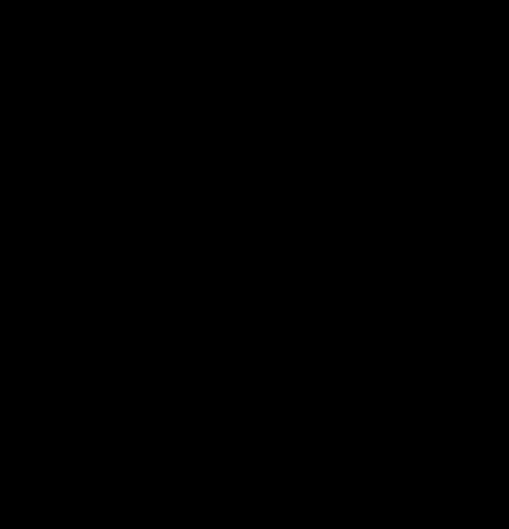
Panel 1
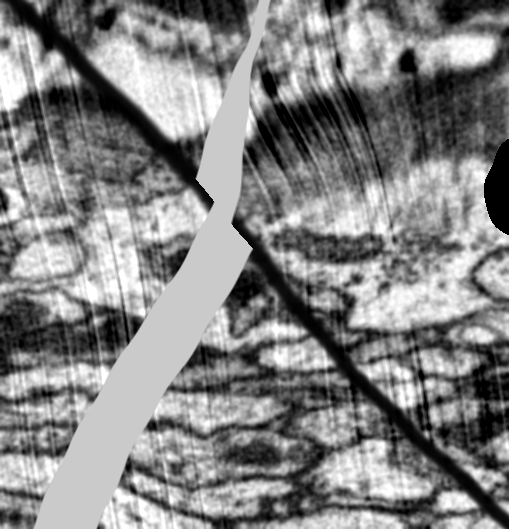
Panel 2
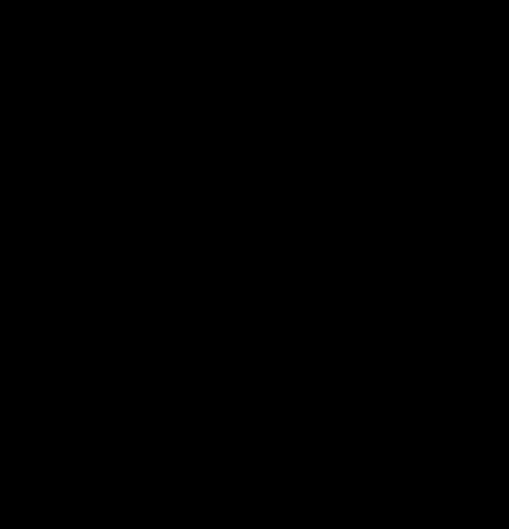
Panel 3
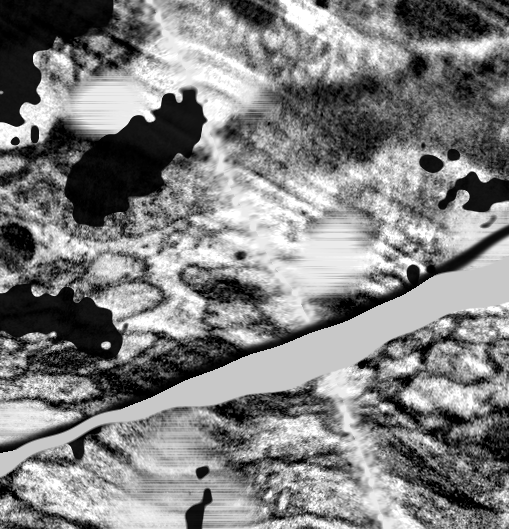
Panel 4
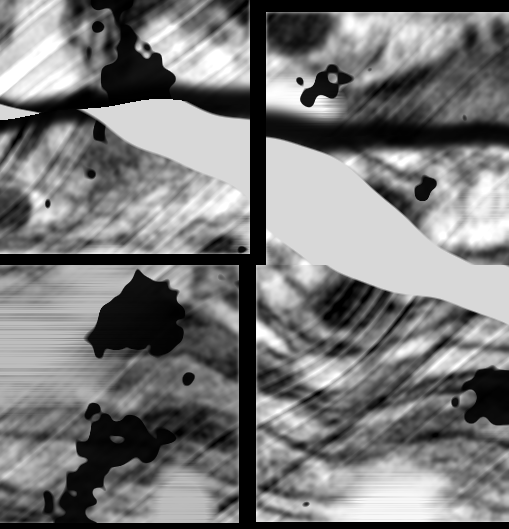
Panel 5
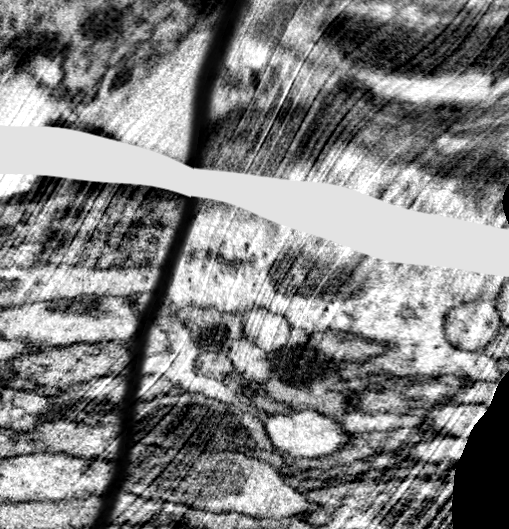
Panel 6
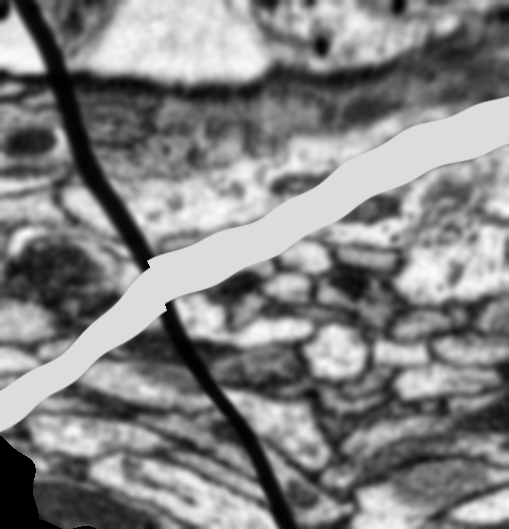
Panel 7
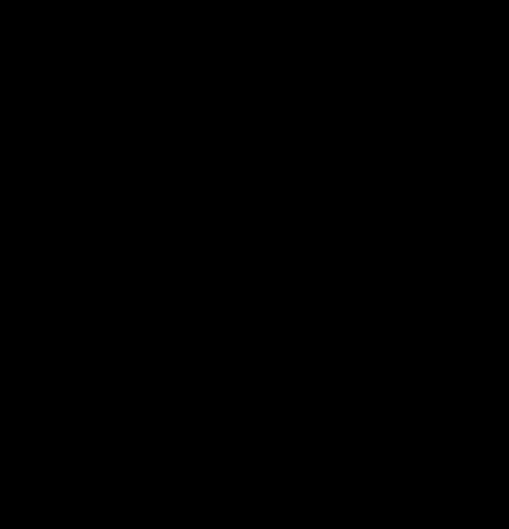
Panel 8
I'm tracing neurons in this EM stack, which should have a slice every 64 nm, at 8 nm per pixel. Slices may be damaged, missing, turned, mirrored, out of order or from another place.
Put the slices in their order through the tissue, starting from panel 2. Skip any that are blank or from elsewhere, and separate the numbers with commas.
2, 7, 5, 4, 6

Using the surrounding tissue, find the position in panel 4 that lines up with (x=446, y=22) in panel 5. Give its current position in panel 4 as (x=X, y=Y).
(x=394, y=42)

